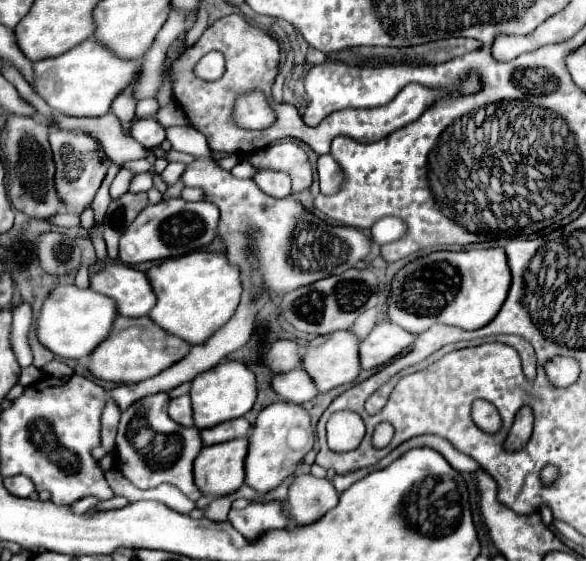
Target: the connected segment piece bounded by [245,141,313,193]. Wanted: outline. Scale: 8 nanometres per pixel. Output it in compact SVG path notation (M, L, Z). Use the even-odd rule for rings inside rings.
M293 141L271 143L265 149L253 151L249 155L245 155L245 157L257 169L277 169L277 171L289 173L291 179L293 179L293 193L299 193L299 191L311 187L313 169L311 169L309 157Z

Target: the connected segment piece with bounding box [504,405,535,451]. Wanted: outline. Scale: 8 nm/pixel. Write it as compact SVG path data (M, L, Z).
M525 405L517 411L515 423L513 423L504 443L507 450L518 451L526 445L531 437L531 431L533 431L533 421L535 421L533 409L529 405Z

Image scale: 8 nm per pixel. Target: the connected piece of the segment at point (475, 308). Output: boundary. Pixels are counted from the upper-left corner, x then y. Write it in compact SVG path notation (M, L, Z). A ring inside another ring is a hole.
M469 249L469 251L435 251L413 259L401 267L389 293L389 321L413 335L427 331L437 323L473 331L493 321L505 303L511 285L511 269L505 249ZM457 275L461 283L457 283Z

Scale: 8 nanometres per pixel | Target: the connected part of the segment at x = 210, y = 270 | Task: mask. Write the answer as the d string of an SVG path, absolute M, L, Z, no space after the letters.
M195 251L183 257L165 259L145 271L151 283L151 289L157 297L155 307L149 311L149 317L157 321L167 333L199 345L207 341L213 331L217 331L233 315L239 297L241 283L239 271L227 263L225 255L215 255L209 251Z

